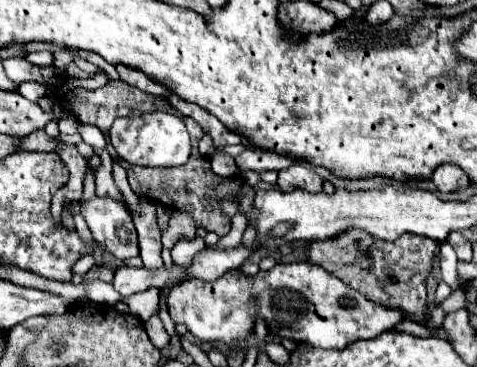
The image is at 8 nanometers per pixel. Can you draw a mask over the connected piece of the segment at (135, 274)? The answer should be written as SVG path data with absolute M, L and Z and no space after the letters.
M123 266L115 272L115 290L121 292L123 298L135 294L135 292L143 292L147 288L163 288L167 282L181 282L183 280L183 270L179 270L177 266L173 266L169 272L165 268L151 272L147 268L131 268L131 266Z

